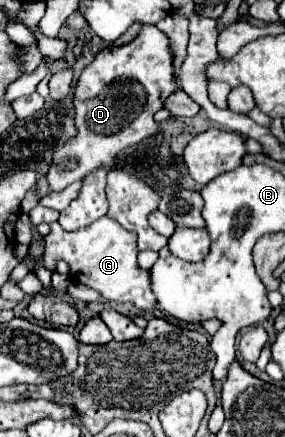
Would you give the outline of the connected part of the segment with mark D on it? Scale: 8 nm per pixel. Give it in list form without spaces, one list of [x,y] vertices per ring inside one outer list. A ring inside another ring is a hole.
[[[143,25],[133,41],[103,49],[79,77],[75,91],[77,135],[53,155],[53,165],[47,173],[51,191],[65,189],[99,165],[111,165],[125,147],[153,137],[157,133],[153,115],[175,89],[169,39],[157,27]]]

